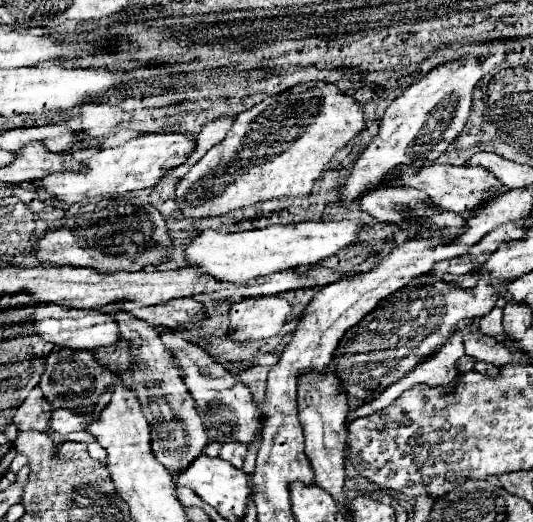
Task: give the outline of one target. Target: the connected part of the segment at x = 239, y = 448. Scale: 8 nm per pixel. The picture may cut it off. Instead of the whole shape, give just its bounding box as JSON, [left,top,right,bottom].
[219,440,247,468]

